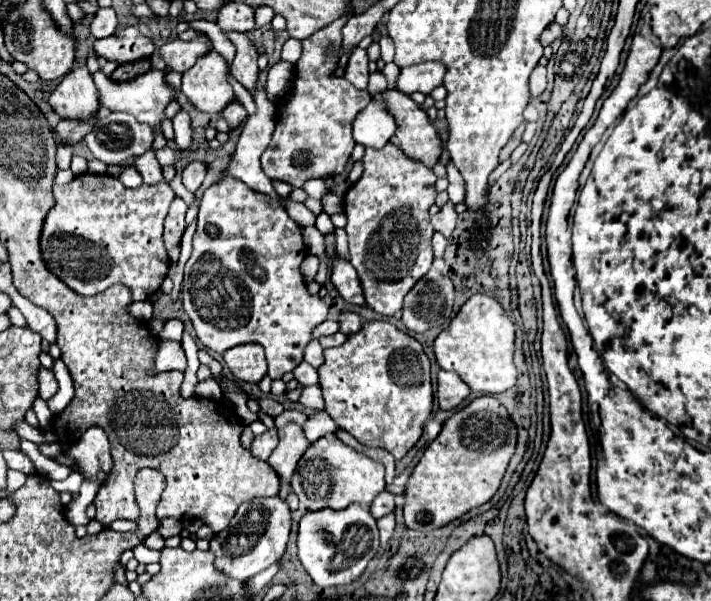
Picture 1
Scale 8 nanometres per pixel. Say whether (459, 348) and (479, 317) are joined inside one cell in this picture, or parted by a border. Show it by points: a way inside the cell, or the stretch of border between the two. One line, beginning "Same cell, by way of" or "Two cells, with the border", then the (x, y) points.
Same cell, by way of (471, 332)

